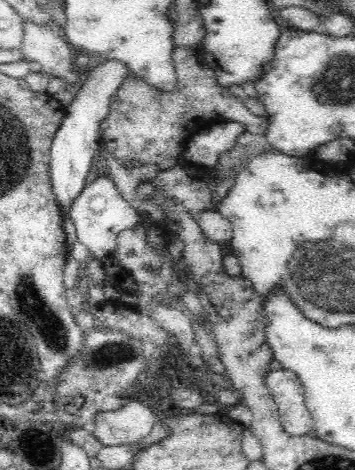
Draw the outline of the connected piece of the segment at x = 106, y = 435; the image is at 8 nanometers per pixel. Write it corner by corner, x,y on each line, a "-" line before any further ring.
139,400
123,401
121,407
117,410
102,411
99,409
93,415
95,423
95,438
104,446
125,445
142,441
158,422
158,417
151,411
151,408
145,406

